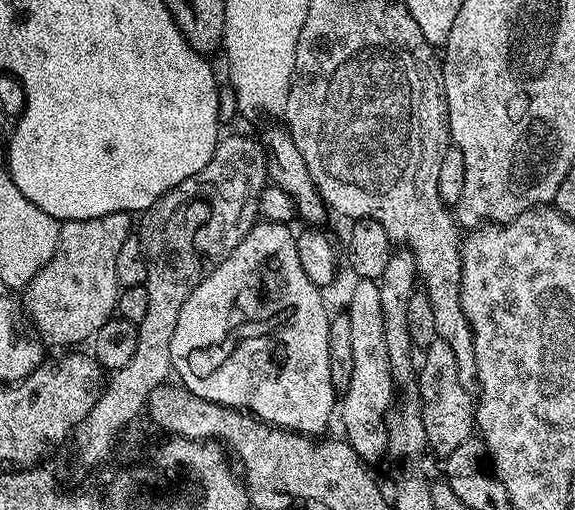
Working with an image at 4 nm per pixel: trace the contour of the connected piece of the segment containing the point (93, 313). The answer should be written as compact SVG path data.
M113 213L96 219L83 221L63 221L58 231L58 246L52 259L37 273L24 290L24 313L32 317L43 338L56 345L78 347L81 341L88 342L104 327L107 320L115 316L118 308L120 286L116 279L116 258L120 247L124 247L127 237L131 236L129 229L132 221L129 213Z

